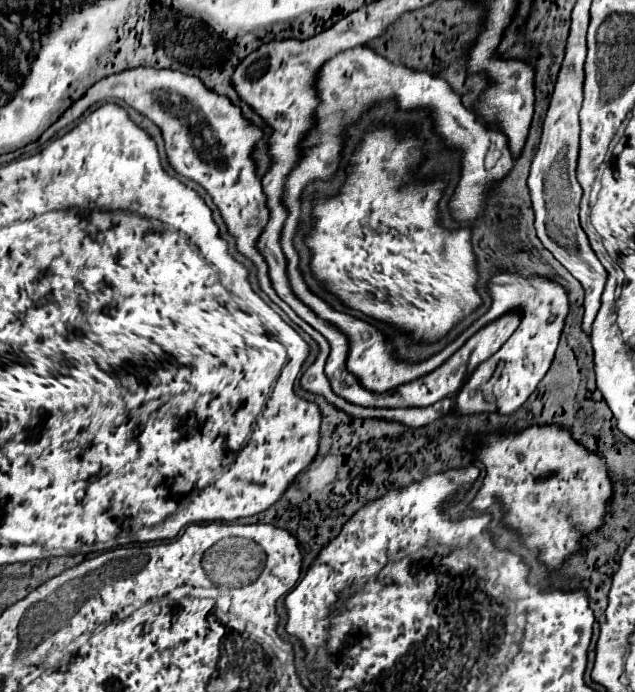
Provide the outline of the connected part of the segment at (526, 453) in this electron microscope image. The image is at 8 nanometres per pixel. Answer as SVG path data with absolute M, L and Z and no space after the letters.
M534 426L520 434L492 434L484 440L478 456L486 464L488 476L472 508L486 510L500 498L506 510L504 524L518 528L528 546L542 548L540 560L550 568L560 566L566 556L578 550L578 540L584 532L602 526L612 496L604 460L586 452L568 432L560 432L554 426Z

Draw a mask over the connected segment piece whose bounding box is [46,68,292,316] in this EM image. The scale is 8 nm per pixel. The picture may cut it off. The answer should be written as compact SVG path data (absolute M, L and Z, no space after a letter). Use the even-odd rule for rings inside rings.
M132 68L124 70L120 74L108 76L100 82L96 82L78 102L72 104L68 112L60 116L56 124L52 124L46 130L46 142L78 120L90 106L106 100L106 98L118 98L124 100L130 108L138 110L142 116L150 118L164 136L166 142L166 154L168 154L168 164L174 168L176 174L194 180L200 184L212 198L212 202L218 206L220 216L228 228L228 232L236 238L236 248L242 256L248 260L254 260L254 266L258 268L256 278L260 284L260 290L268 294L268 298L278 304L288 316L292 310L276 296L276 292L270 286L268 274L264 274L264 258L256 252L256 238L260 236L266 220L268 220L268 210L266 210L266 198L260 186L260 178L254 176L254 166L250 160L250 150L252 146L262 138L262 130L250 126L242 118L242 112L238 106L232 106L232 102L224 96L214 94L208 90L196 76L182 74L178 70L154 70L154 68ZM258 218L260 222L256 226L250 226L250 220Z

